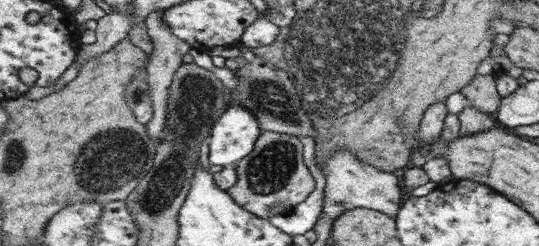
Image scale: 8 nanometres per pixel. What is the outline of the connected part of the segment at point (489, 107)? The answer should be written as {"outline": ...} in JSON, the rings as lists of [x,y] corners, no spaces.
{"outline":[[[491,74],[474,76],[460,93],[470,102],[470,106],[490,115],[496,112],[500,104],[501,96],[496,91],[495,76]]]}

